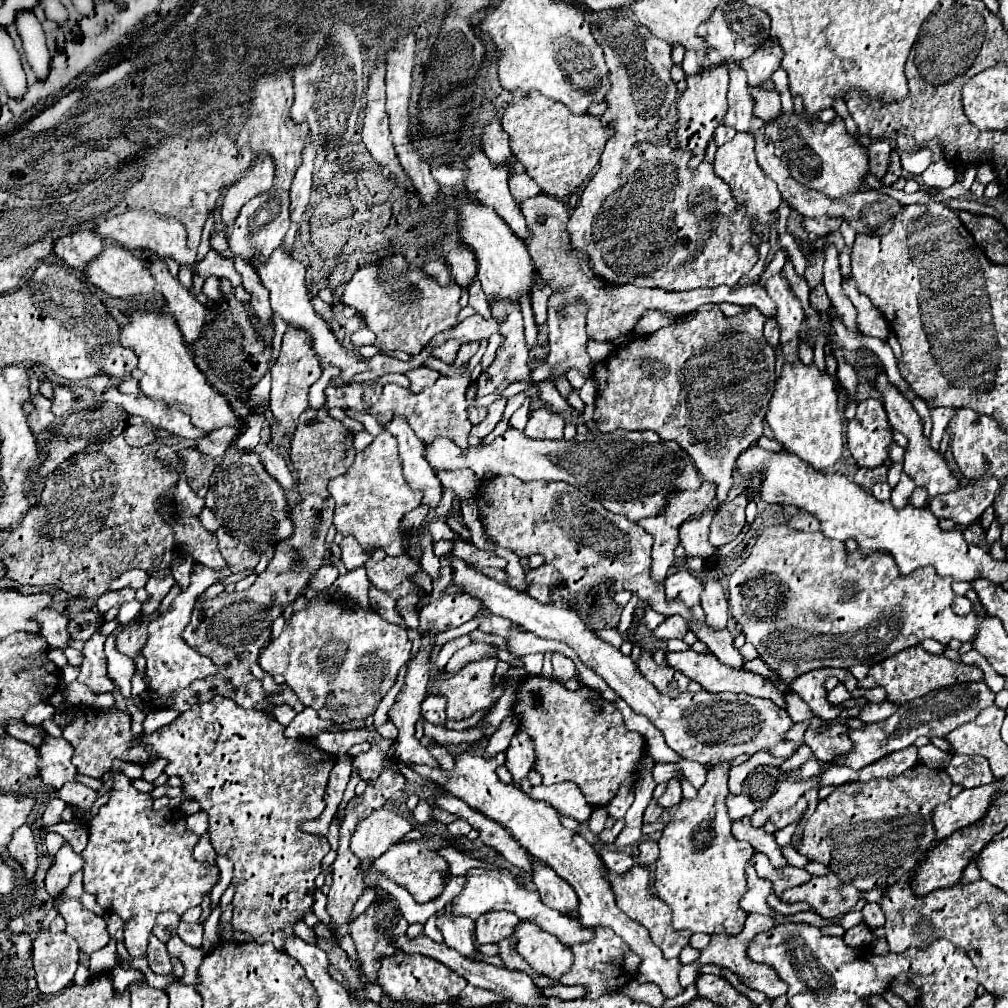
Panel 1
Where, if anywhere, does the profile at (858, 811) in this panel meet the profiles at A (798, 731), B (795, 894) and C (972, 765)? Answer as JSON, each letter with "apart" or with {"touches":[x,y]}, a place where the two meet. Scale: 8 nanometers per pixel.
{"A":"apart","B":{"touches":[842,879]},"C":{"touches":[948,776]}}

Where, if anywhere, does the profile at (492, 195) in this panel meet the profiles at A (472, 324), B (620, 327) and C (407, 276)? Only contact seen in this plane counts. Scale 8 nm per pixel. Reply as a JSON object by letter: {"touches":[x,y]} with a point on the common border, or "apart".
{"A":"apart","B":{"touches":[526,222]},"C":"apart"}

